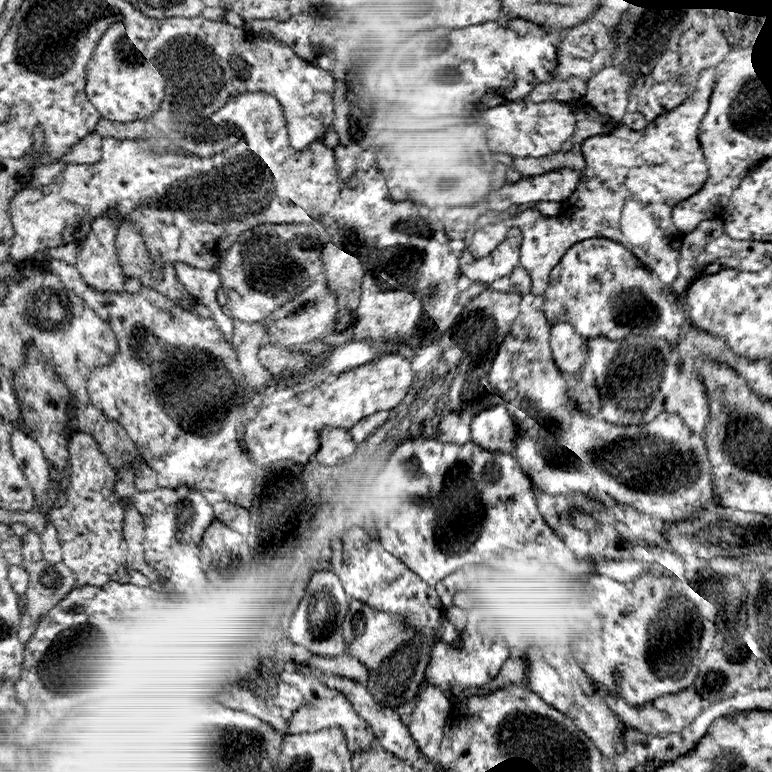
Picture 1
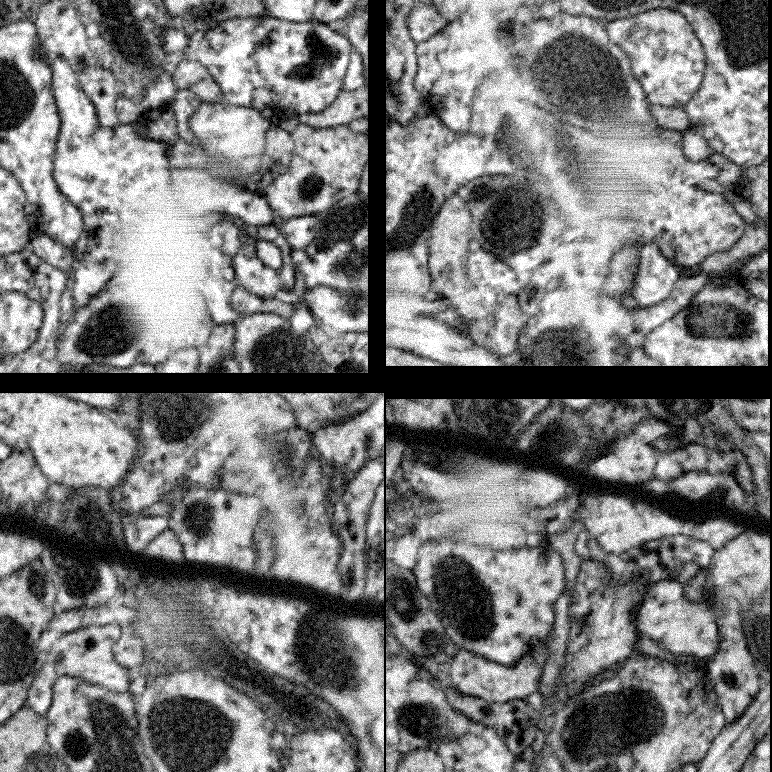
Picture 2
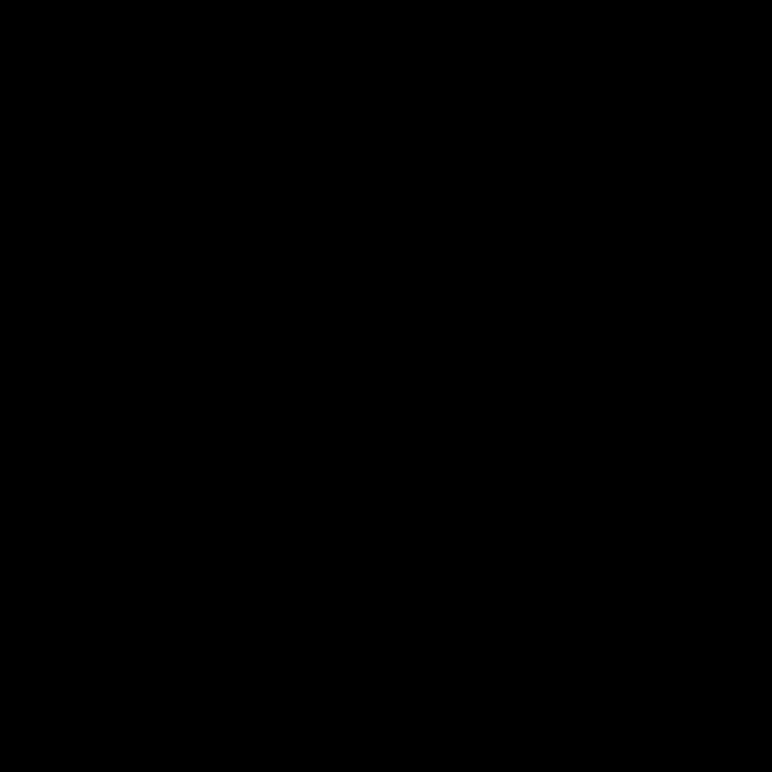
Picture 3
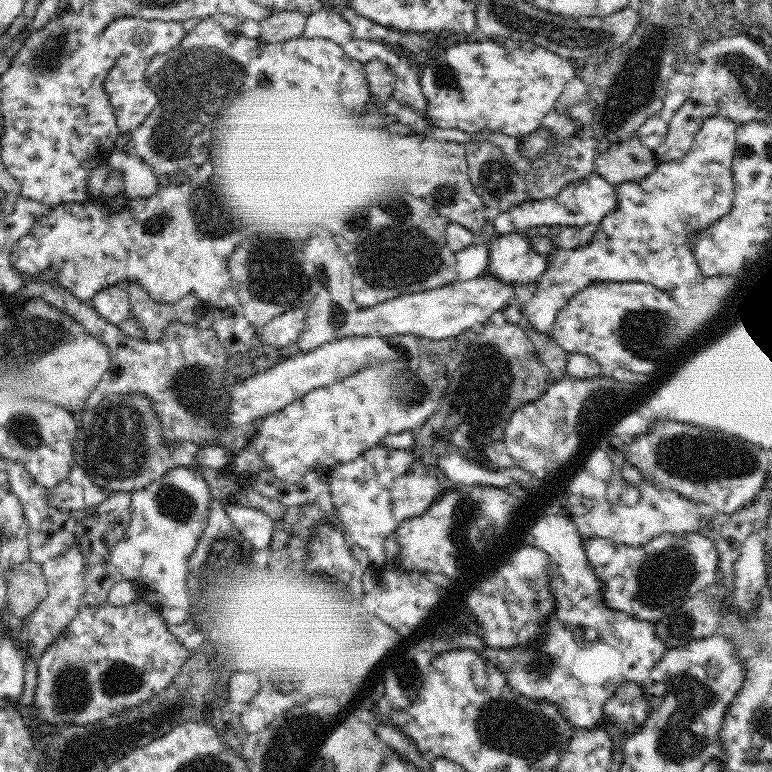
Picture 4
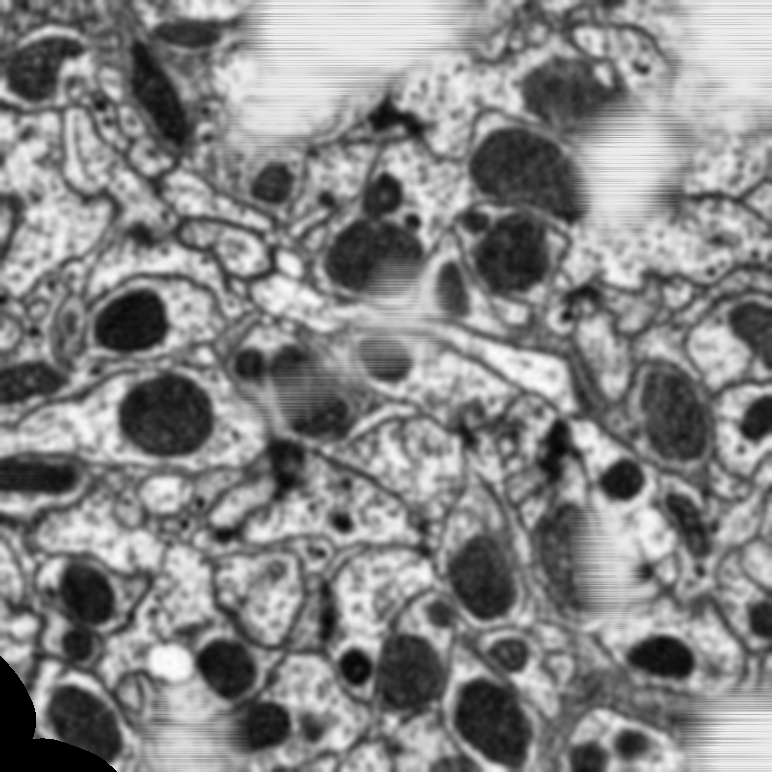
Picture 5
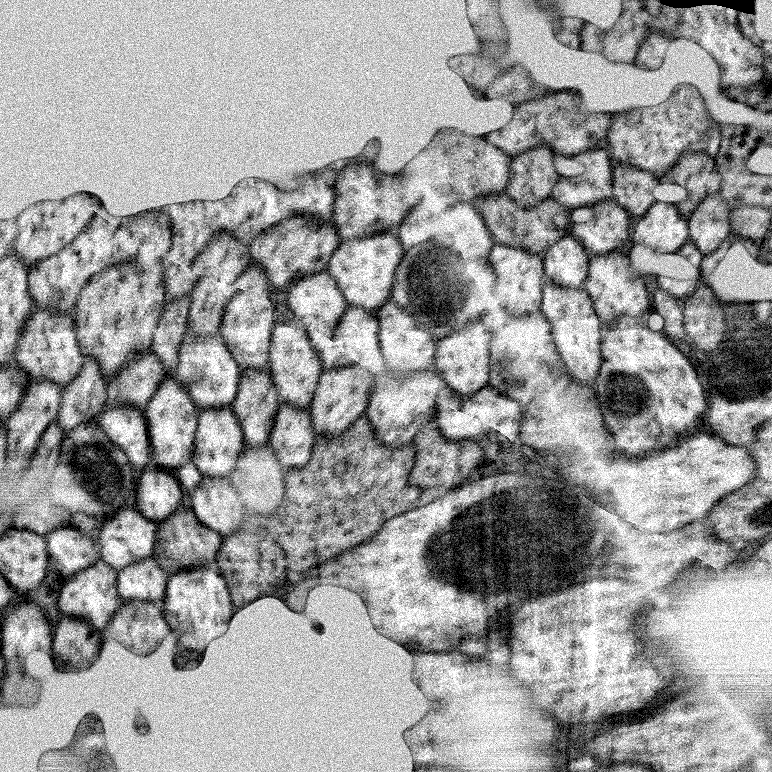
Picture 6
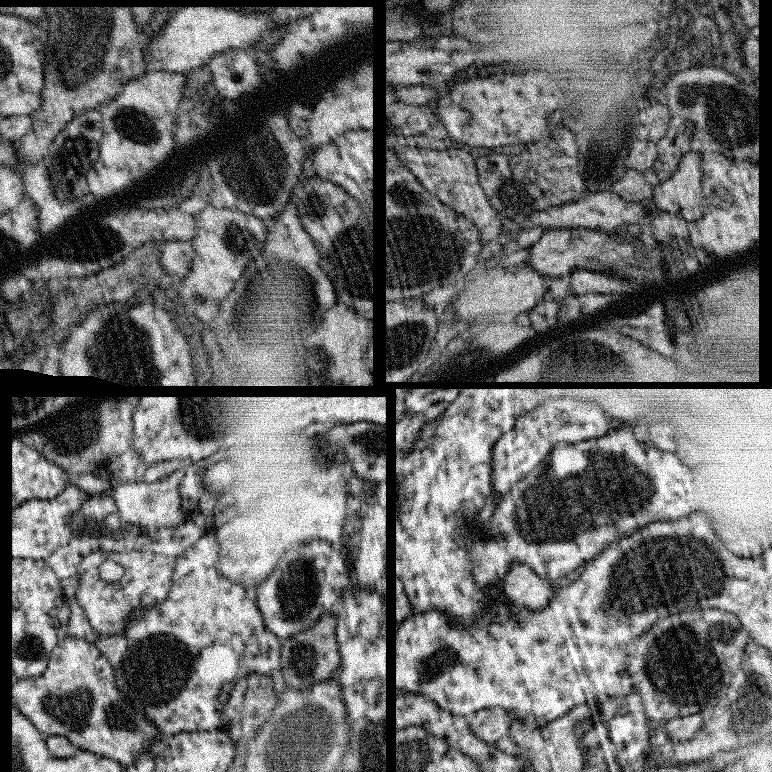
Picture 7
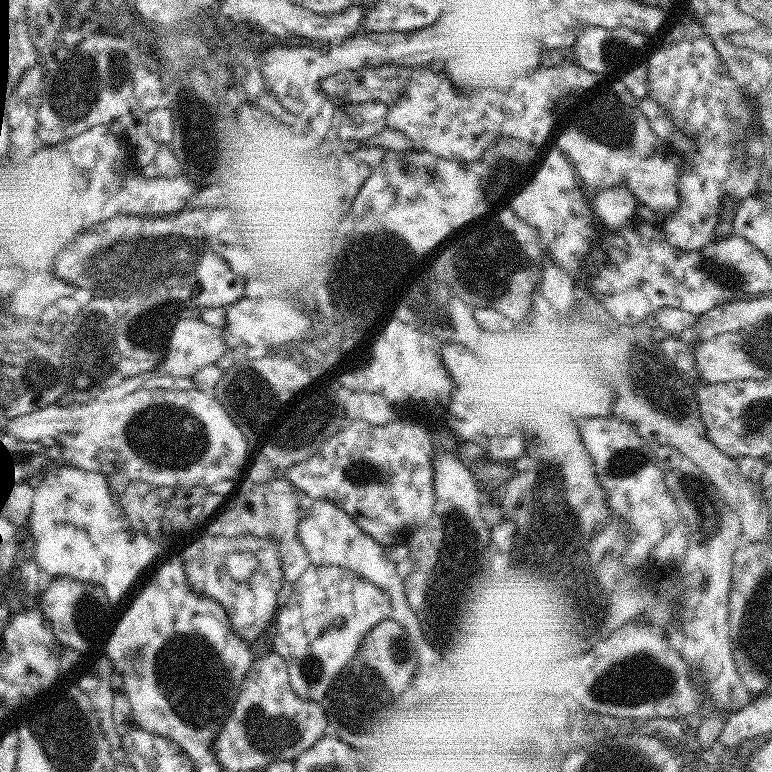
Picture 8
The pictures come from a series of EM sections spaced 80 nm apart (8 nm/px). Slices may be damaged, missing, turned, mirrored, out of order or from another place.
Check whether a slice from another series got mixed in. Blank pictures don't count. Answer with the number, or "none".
6

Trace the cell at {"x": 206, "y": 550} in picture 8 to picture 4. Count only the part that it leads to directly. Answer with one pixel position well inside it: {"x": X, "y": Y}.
{"x": 508, "y": 594}

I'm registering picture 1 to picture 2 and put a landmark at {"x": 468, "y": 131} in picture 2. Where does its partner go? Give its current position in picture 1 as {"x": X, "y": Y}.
{"x": 288, "y": 160}

